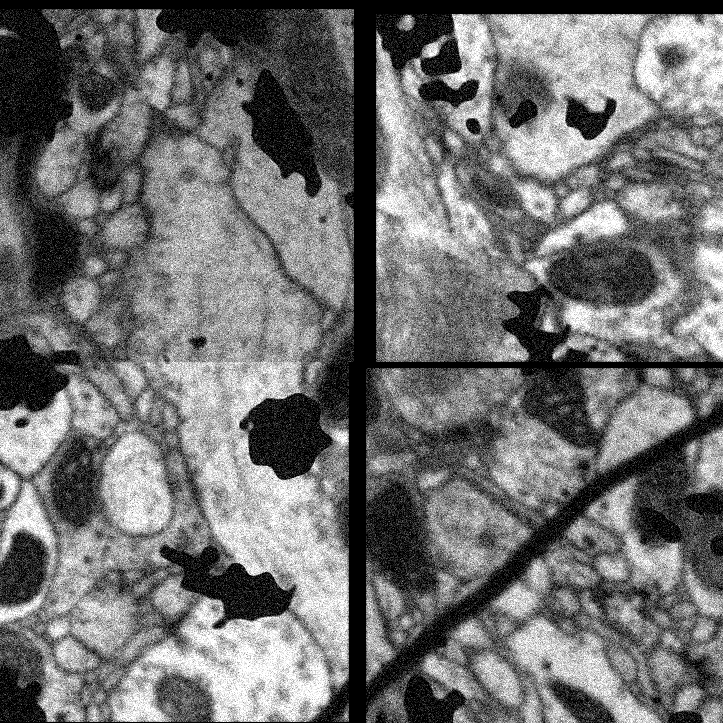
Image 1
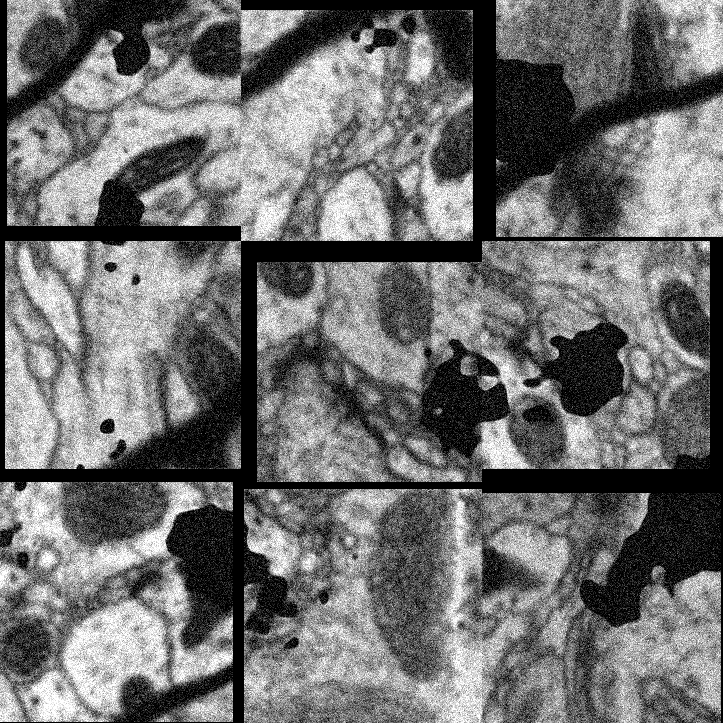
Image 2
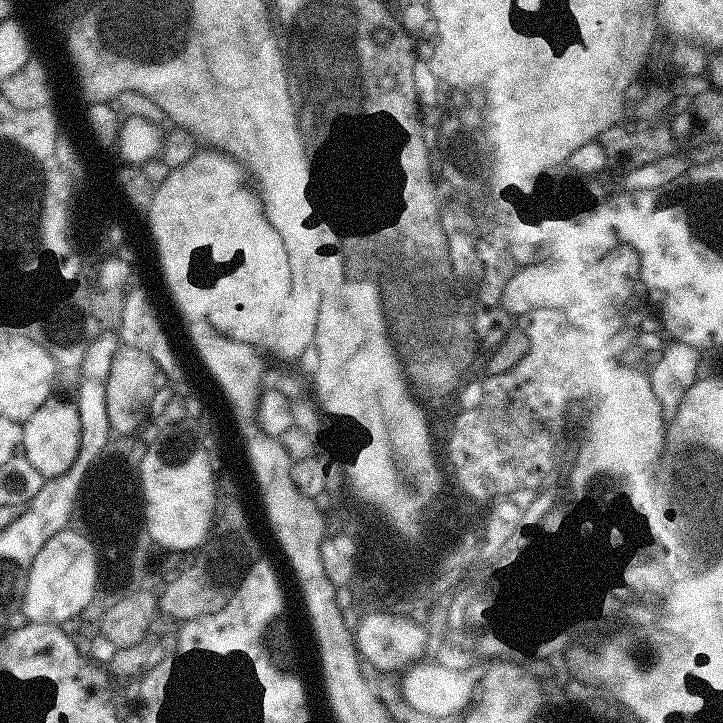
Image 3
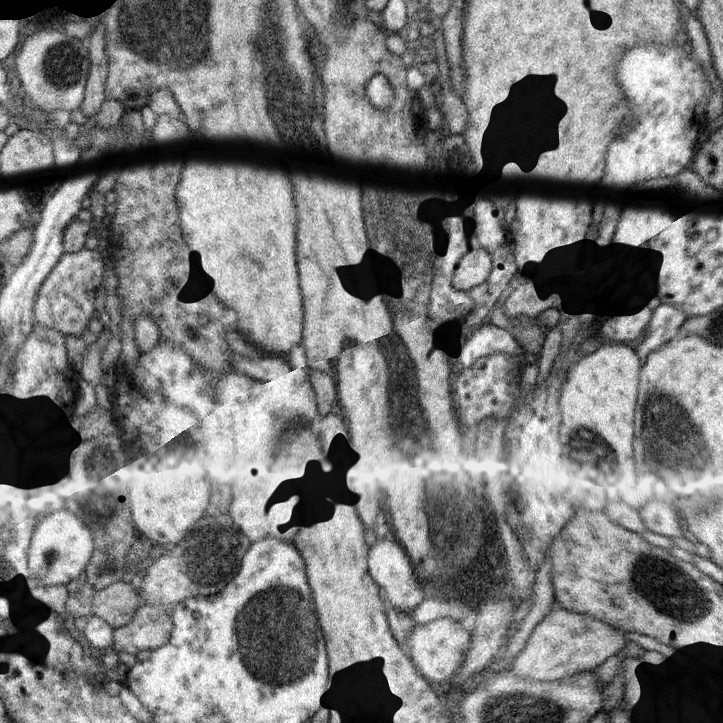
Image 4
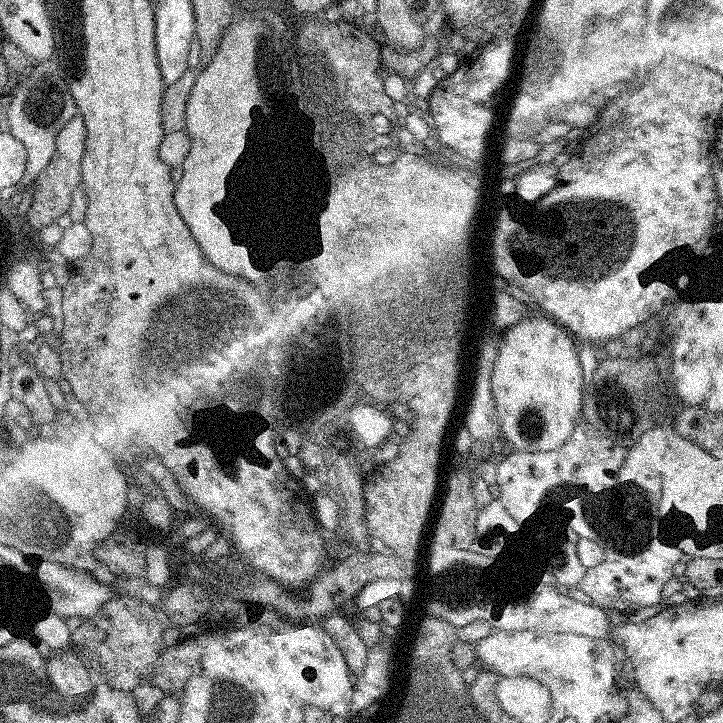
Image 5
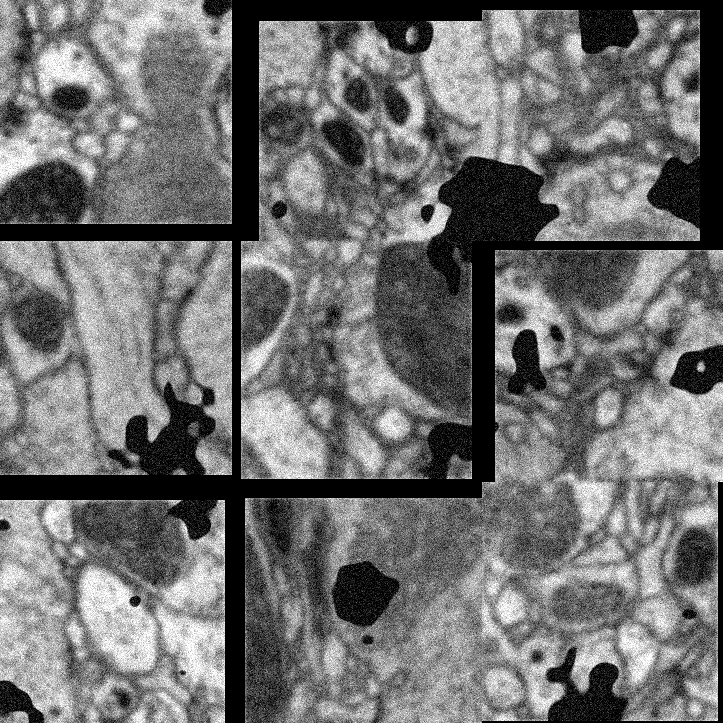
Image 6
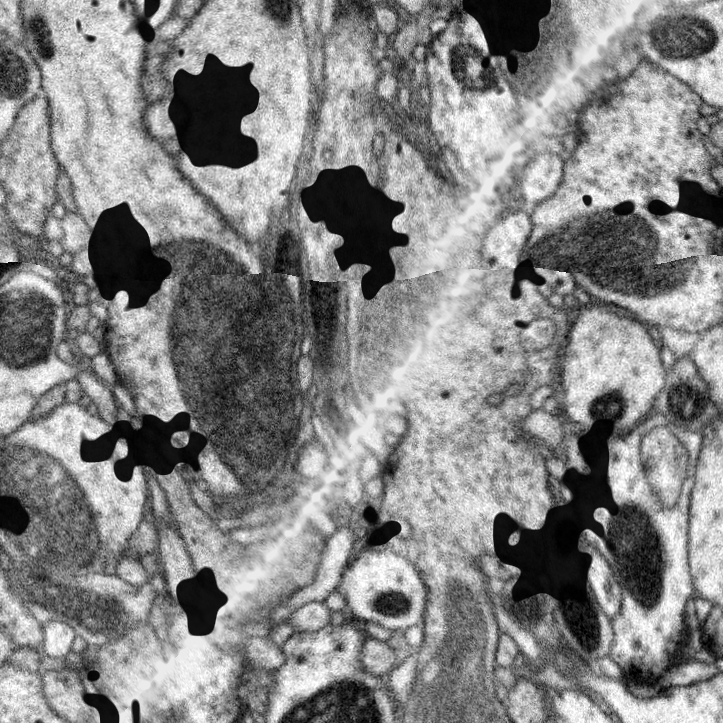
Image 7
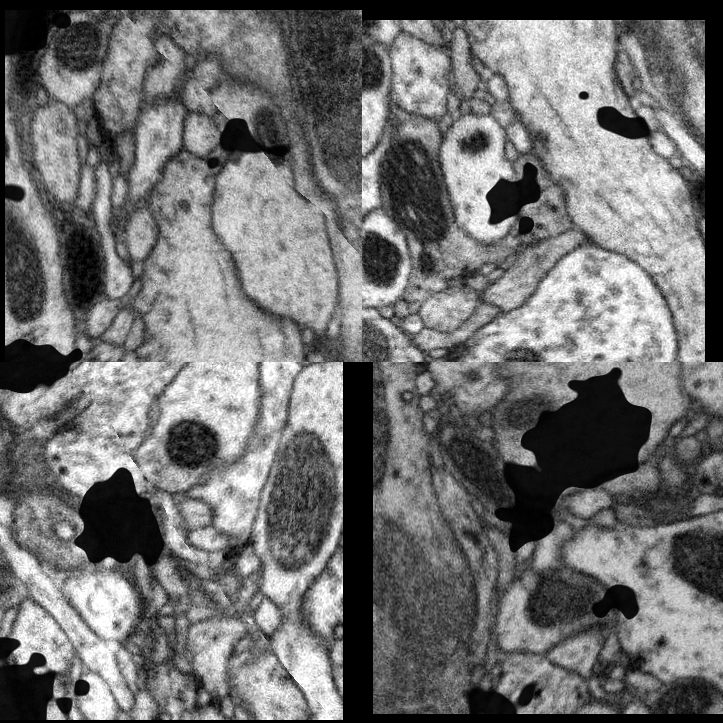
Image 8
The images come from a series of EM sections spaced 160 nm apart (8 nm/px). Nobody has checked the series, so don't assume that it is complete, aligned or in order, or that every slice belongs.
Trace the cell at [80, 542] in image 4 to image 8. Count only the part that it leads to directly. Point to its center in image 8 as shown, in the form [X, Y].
[375, 279]

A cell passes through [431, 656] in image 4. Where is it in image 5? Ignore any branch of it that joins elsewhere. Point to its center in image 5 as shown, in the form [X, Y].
[526, 698]

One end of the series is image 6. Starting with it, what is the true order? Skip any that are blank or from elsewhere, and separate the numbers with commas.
6, 7, 5, 2, 1, 8, 3, 4

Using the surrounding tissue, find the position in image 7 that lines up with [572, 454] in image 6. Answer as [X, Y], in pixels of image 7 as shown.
[511, 210]

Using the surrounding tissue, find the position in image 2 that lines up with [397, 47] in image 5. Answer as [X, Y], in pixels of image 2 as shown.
[321, 495]

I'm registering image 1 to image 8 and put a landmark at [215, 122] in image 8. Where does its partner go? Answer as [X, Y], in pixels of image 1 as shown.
[195, 104]

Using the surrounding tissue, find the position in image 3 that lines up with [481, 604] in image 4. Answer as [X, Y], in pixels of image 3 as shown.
[457, 646]

